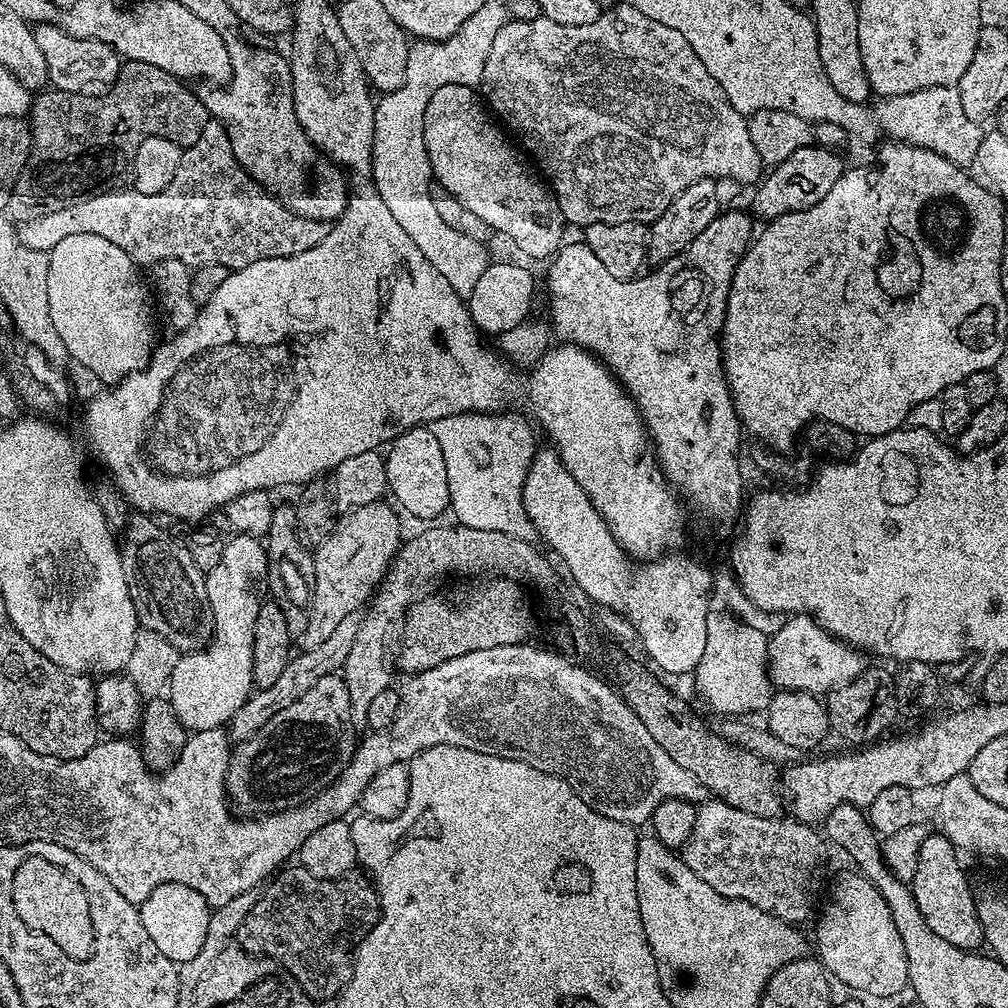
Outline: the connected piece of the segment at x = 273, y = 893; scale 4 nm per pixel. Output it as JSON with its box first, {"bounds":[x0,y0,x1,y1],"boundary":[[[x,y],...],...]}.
{"bounds":[238,867,380,1002],"boundary":[[[297,867],[296,872],[284,871],[288,870],[277,871],[271,877],[270,883],[263,889],[264,896],[262,892],[250,914],[246,914],[238,933],[239,947],[254,956],[276,961],[300,983],[301,990],[313,1002],[331,1001],[350,982],[356,949],[380,919],[380,901],[374,895],[372,881],[367,878],[319,880],[302,867]]]}

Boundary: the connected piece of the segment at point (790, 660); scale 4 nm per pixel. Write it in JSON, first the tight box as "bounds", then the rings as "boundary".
{"bounds":[768,614,866,694],"boundary":[[[792,614],[781,623],[776,633],[768,636],[768,678],[777,689],[789,692],[827,694],[858,678],[866,670],[865,653],[839,641],[808,614]]]}

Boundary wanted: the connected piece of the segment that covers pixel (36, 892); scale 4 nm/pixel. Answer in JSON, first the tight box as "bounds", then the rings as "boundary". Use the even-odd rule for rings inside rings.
{"bounds":[12,856,94,960],"boundary":[[[37,856],[26,858],[14,874],[12,901],[14,910],[18,910],[18,918],[22,918],[22,922],[26,922],[28,929],[38,934],[46,934],[46,938],[50,938],[50,942],[54,942],[54,946],[58,946],[58,950],[62,950],[62,954],[66,954],[66,958],[71,960],[91,958],[94,948],[94,922],[90,922],[90,902],[86,890],[82,890],[80,883],[74,878],[70,878],[70,874],[66,870],[54,866],[54,862],[46,858]]]}

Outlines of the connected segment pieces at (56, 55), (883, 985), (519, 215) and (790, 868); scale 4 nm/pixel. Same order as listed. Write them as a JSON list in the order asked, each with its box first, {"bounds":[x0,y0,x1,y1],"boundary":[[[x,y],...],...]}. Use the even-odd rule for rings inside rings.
[{"bounds":[34,23,122,94],"boundary":[[[59,23],[37,24],[34,28],[36,41],[46,58],[46,70],[53,89],[62,92],[86,92],[99,94],[118,78],[122,58],[109,44],[101,40],[87,40],[65,32]]]},{"bounds":[814,872,908,998],"boundary":[[[842,872],[830,882],[822,904],[818,906],[818,918],[814,930],[817,959],[828,974],[856,990],[859,995],[874,998],[888,998],[904,991],[908,986],[908,963],[906,962],[905,946],[902,944],[901,935],[894,925],[893,916],[885,899],[878,894],[878,890],[868,879],[860,873]]]},{"bounds":[424,84,566,261],"boundary":[[[447,84],[434,90],[430,106],[426,106],[424,115],[424,137],[433,181],[452,194],[471,213],[475,213],[476,217],[482,218],[492,228],[493,233],[500,235],[501,232],[510,243],[516,244],[522,255],[529,256],[532,260],[547,261],[560,251],[566,240],[566,221],[551,187],[525,159],[521,149],[509,139],[505,129],[493,119],[475,87],[467,84]]]},{"bounds":[682,798,820,926],"boundary":[[[709,798],[697,807],[692,837],[684,843],[682,859],[706,886],[731,900],[745,900],[758,910],[768,912],[778,920],[796,926],[813,911],[812,895],[816,892],[816,871],[820,868],[820,840],[815,827],[791,818],[773,818],[746,814],[721,800]]]}]

